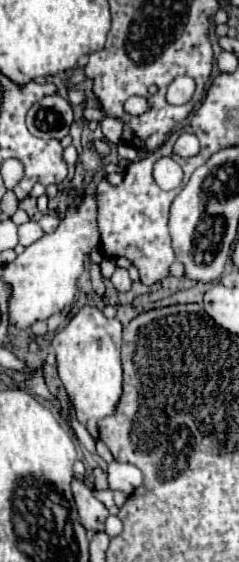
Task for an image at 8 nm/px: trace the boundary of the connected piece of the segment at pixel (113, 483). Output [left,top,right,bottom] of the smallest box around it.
[108,462,142,494]

